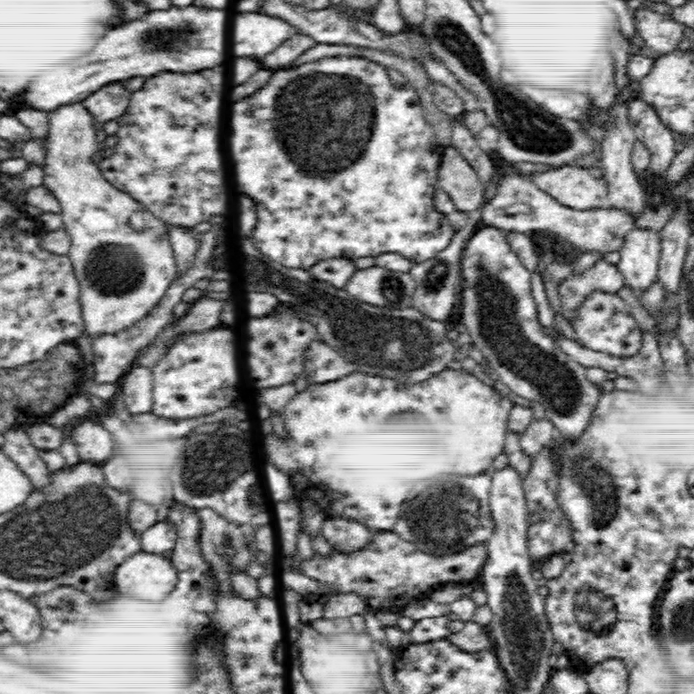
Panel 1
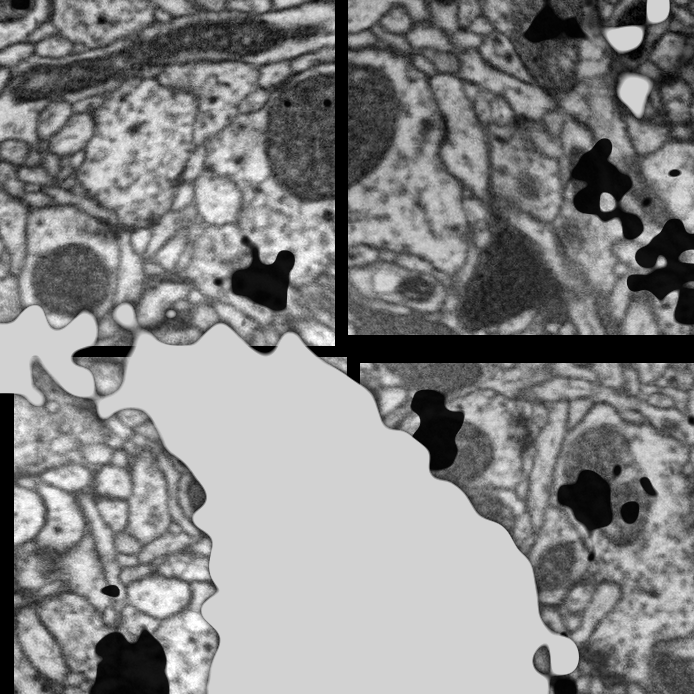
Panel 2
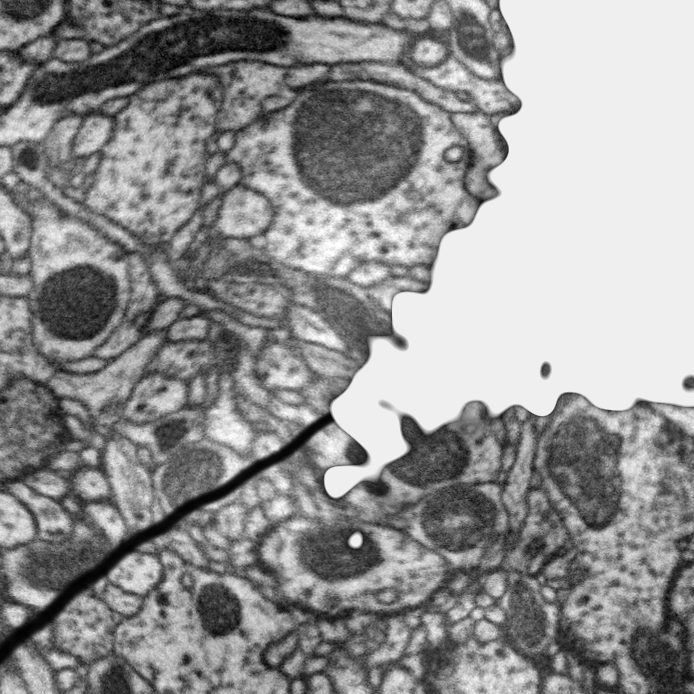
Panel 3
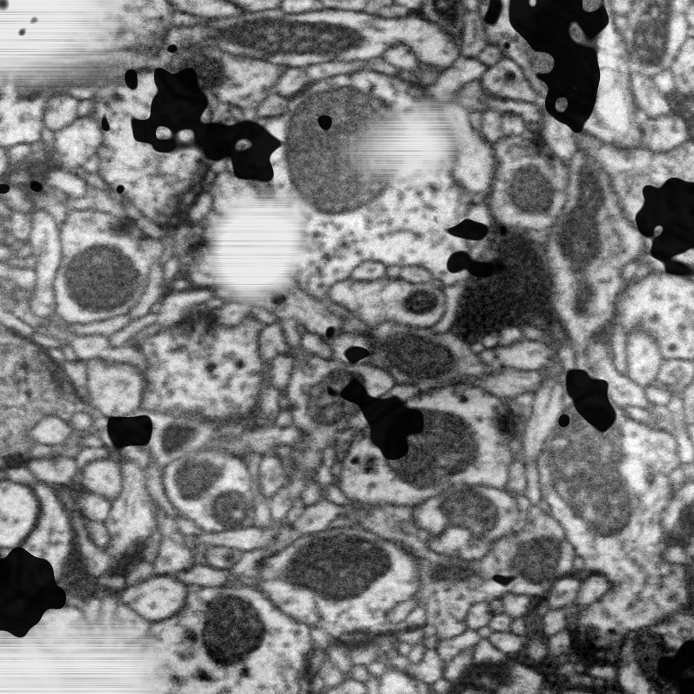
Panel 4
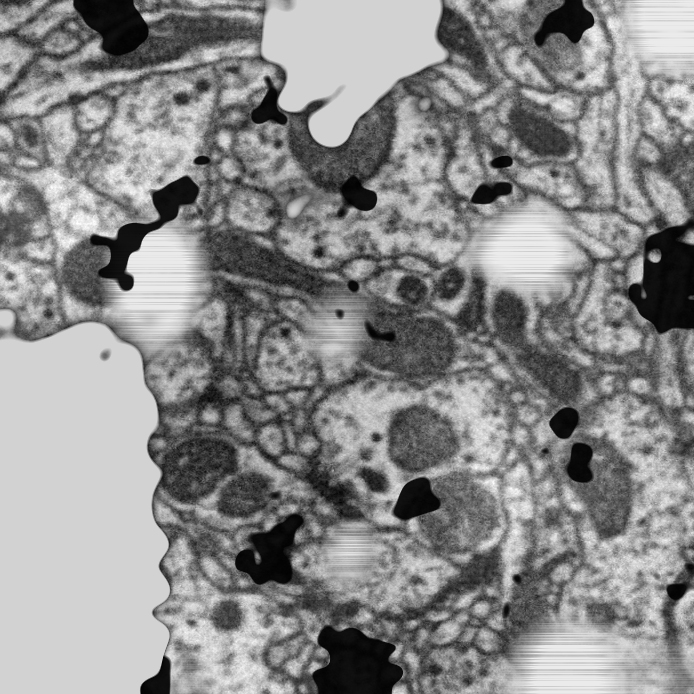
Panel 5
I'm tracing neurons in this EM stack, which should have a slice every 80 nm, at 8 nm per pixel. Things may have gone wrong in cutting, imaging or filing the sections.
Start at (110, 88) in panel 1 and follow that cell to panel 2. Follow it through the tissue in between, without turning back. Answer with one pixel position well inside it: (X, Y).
(75, 136)

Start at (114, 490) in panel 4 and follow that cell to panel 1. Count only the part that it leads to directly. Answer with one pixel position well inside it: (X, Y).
(95, 444)

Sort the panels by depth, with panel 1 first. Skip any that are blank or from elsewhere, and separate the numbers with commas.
1, 5, 3, 2, 4

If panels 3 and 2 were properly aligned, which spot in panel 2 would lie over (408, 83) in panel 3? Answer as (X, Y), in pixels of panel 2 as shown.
(377, 41)

